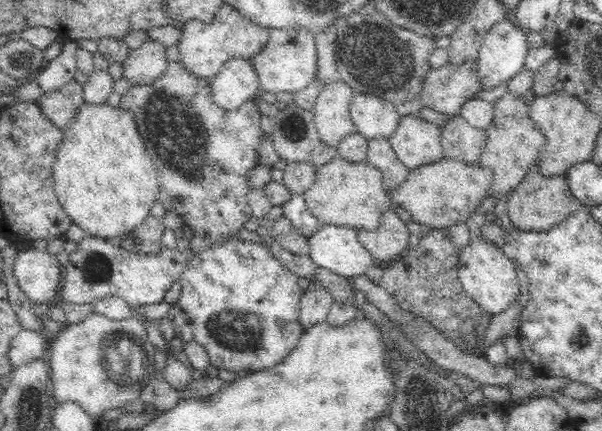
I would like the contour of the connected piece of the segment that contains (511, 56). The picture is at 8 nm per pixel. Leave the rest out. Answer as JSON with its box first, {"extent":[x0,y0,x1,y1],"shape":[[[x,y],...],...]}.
{"extent":[477,17,532,90],"shape":[[[511,17],[496,23],[488,30],[477,57],[479,79],[484,89],[490,90],[502,83],[507,83],[524,69],[526,55],[532,46],[528,41],[529,34],[525,29],[518,27]]]}

